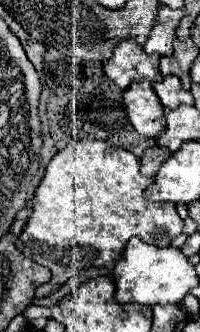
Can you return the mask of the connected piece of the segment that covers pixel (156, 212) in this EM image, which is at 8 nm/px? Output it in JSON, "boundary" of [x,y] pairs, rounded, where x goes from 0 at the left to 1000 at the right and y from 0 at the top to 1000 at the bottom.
{"boundary":[[[390,422],[390,428],[350,428],[320,452],[280,458],[280,464],[260,470],[260,482],[250,482],[240,500],[230,500],[220,536],[200,542],[190,566],[170,572],[170,590],[160,590],[160,645],[150,645],[150,657],[140,657],[140,669],[130,669],[120,693],[110,693],[110,705],[100,705],[90,723],[80,723],[80,747],[90,747],[120,771],[140,771],[140,777],[180,783],[190,795],[220,795],[230,807],[260,813],[260,849],[210,855],[210,861],[180,873],[180,898],[250,892],[250,886],[280,880],[320,849],[340,849],[350,837],[370,837],[400,813],[430,813],[430,807],[460,807],[460,801],[530,801],[530,795],[590,789],[590,783],[600,783],[600,759],[620,753],[620,735],[630,735],[660,711],[690,711],[690,717],[710,717],[710,723],[730,723],[740,735],[770,735],[770,741],[850,741],[860,717],[880,717],[880,711],[910,699],[920,669],[910,669],[910,657],[890,651],[870,614],[780,614],[780,608],[740,608],[740,602],[720,596],[720,572],[750,560],[750,548],[760,548],[750,536],[730,536],[730,530],[700,524],[700,482],[690,482],[660,458],[640,458],[640,452],[620,452],[620,446],[570,446],[570,440],[530,434],[520,422]]]}

